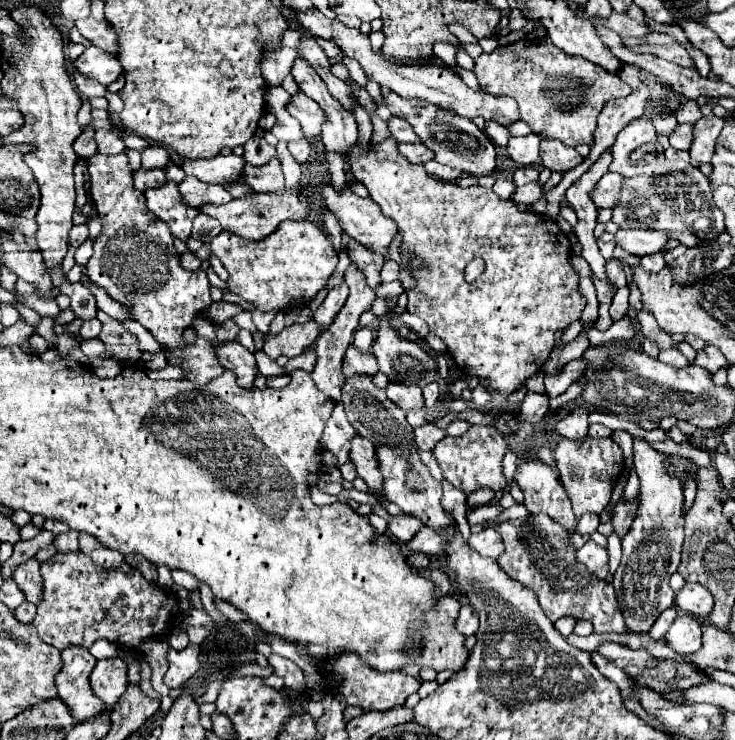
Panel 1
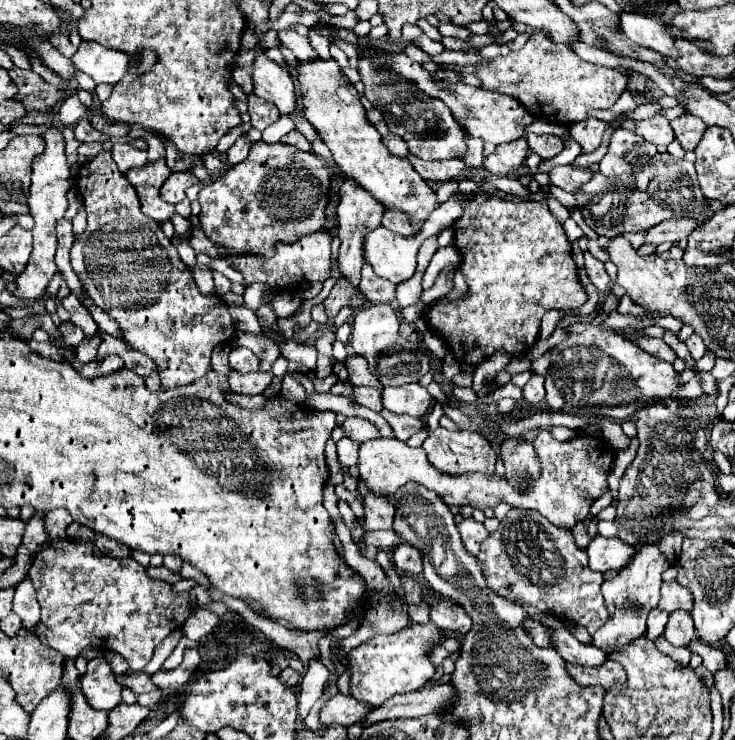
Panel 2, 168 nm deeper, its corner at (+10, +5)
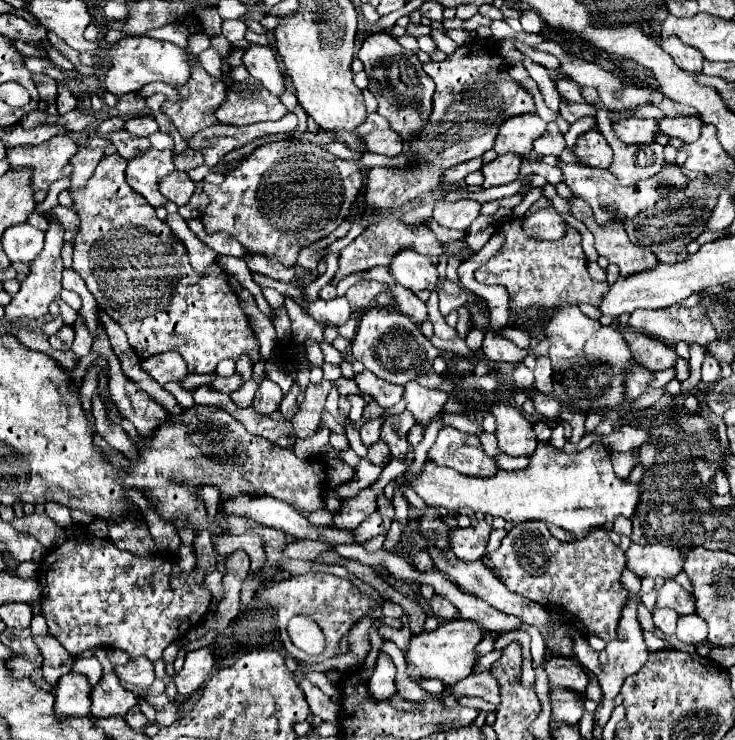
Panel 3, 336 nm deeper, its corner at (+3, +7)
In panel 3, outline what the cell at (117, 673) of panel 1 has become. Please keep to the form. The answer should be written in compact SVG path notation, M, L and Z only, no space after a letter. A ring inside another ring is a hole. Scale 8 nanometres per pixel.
M96 648L94 656L102 662L104 674L92 690L92 696L90 696L92 698L92 710L90 710L90 714L96 716L96 718L124 716L130 708L134 708L138 704L138 694L126 690L120 684L110 660L104 656L102 650Z

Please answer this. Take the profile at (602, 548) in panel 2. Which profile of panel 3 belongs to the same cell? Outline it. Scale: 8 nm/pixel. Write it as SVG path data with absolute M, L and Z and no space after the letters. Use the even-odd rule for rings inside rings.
M632 542L626 550L626 568L640 578L674 578L678 572L682 572L682 556L684 552L674 546L640 546Z

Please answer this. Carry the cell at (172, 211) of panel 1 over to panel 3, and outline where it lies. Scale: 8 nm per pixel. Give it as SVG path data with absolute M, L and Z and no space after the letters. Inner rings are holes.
M148 148L146 156L136 156L128 160L126 180L138 194L148 200L152 208L160 208L166 206L168 200L164 200L164 196L160 194L158 180L172 172L176 172L172 150Z

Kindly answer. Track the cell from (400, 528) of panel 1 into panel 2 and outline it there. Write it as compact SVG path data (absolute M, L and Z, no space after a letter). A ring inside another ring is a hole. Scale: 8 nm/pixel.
M367 494L363 498L363 518L357 520L357 524L365 532L369 532L369 530L391 530L393 514L395 514L395 506L389 504L387 496Z

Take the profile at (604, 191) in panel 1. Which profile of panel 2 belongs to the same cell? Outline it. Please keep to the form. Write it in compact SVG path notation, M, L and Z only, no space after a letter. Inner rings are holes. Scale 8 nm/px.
M557 166L557 168L549 170L551 184L555 184L571 194L575 194L579 190L579 186L589 182L591 176L593 176L593 172L583 170L583 168L575 168L575 166Z

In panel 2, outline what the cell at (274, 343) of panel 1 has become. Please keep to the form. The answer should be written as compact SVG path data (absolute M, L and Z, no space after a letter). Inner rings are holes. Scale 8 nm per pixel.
M238 347L230 352L229 365L233 370L237 370L239 374L257 372L259 370L259 358L248 348Z

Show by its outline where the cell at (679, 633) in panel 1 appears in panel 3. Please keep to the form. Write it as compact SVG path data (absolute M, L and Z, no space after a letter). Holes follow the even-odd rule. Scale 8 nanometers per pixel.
M686 614L678 618L678 630L676 636L684 644L700 644L708 636L708 626L698 614Z

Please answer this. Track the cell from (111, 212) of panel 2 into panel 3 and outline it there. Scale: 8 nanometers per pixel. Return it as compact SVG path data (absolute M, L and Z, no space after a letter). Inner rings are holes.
M120 154L104 156L86 186L80 192L72 192L72 210L82 220L80 232L74 240L72 268L84 278L98 306L122 326L128 336L128 344L140 358L174 350L184 358L188 372L192 374L212 374L220 360L236 360L242 352L256 362L260 358L258 340L248 324L238 296L228 284L228 276L218 268L218 264L208 268L204 274L198 274L190 268L182 240L172 234L166 222L158 220L156 210L126 182L126 164L128 162Z

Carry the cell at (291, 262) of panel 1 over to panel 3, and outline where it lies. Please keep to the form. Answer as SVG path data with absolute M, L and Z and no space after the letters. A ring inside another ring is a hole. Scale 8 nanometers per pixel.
M384 218L376 224L370 224L352 244L348 244L342 252L340 252L340 258L338 258L338 272L334 274L332 278L332 284L338 284L344 276L352 274L352 272L358 272L358 270L368 270L372 266L386 266L388 264L388 258L392 256L392 252L398 252L398 248L414 248L416 252L420 254L460 254L462 258L468 258L468 248L466 248L466 242L464 240L454 240L452 244L448 246L440 246L438 240L434 238L434 232L428 228L428 226L420 226L420 228L414 228L414 226L406 226L402 224L400 220L396 218Z

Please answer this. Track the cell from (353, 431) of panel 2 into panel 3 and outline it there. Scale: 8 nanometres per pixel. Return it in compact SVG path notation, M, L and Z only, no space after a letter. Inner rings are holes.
M402 412L398 416L390 416L380 430L380 440L388 444L392 456L402 456L408 450L408 442L406 442L406 432L416 424L416 420L412 418L410 412Z

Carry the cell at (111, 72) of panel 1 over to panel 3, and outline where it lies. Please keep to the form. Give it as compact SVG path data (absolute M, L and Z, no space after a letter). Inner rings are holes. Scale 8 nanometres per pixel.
M126 36L122 40L118 40L116 44L112 44L108 50L108 68L106 68L106 78L104 78L104 86L108 92L120 96L120 94L128 94L128 92L138 92L142 90L146 84L150 82L166 82L170 86L176 84L184 84L188 80L190 68L188 68L188 56L184 52L184 48L172 44L172 42L162 42L162 40L154 40L148 36Z

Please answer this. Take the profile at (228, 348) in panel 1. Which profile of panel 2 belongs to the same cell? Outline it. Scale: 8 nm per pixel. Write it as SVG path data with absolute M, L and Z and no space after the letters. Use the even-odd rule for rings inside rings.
M229 372L229 386L233 392L239 394L263 394L271 386L273 374L271 372L251 372L251 374L237 374Z

